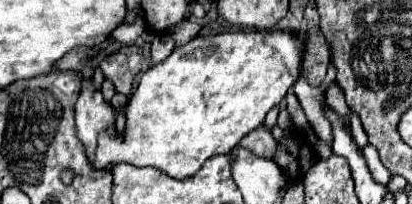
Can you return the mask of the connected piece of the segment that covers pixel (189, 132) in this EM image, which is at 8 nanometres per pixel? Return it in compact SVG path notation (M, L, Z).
M223 32L193 38L189 44L175 48L167 60L151 66L141 76L137 90L121 110L127 120L125 130L115 130L113 134L103 130L99 134L93 168L103 170L109 164L117 166L127 162L139 168L151 166L175 180L193 176L205 160L215 154L229 154L247 132L263 124L267 112L281 102L299 78L301 54L303 38L291 32Z

